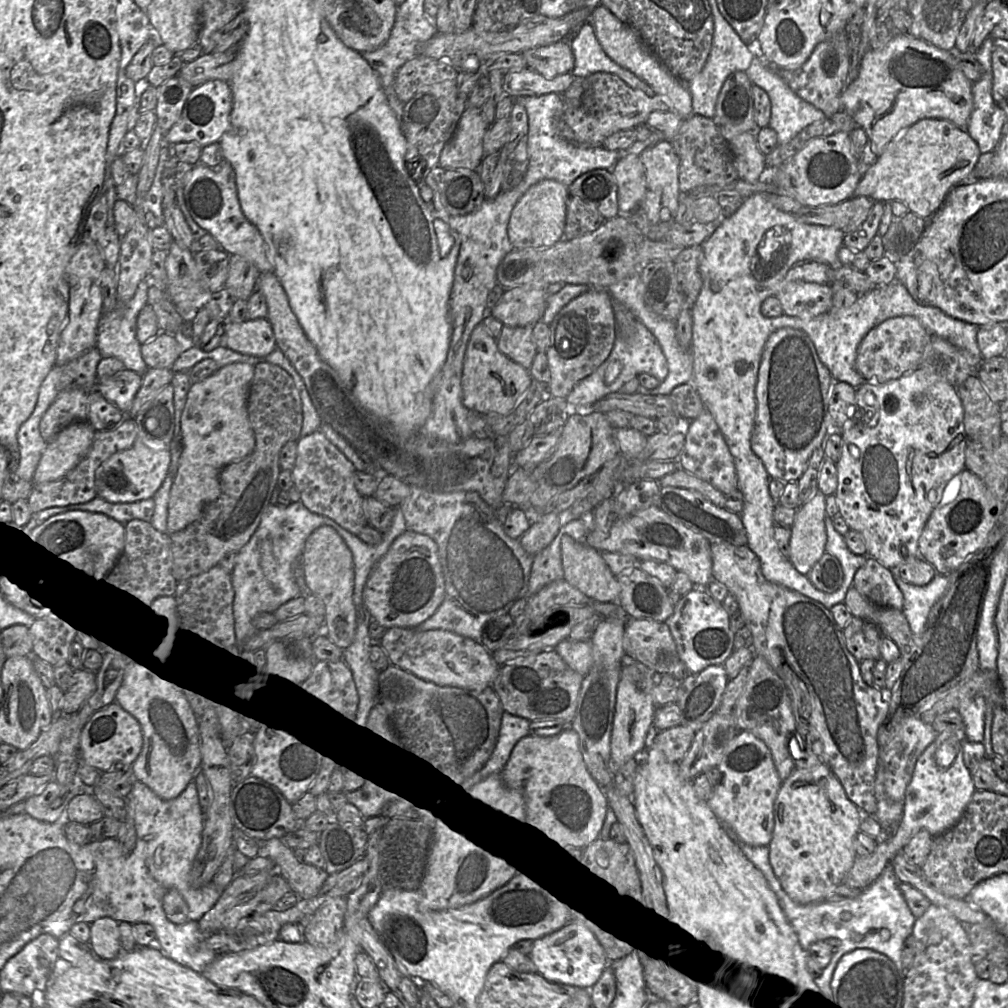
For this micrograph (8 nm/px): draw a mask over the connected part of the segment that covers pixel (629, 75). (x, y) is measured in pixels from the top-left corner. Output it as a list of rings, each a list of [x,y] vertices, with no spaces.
[[[589,22],[582,24],[572,32],[566,41],[575,58],[575,65],[571,73],[576,79],[584,79],[594,73],[605,72],[616,75],[630,87],[641,90],[649,96],[657,94],[646,81],[614,62],[605,53]]]

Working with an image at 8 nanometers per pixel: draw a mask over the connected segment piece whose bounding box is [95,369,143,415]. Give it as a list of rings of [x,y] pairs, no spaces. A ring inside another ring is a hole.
[[[123,369],[107,379],[99,380],[95,391],[127,415],[142,380],[143,375]]]

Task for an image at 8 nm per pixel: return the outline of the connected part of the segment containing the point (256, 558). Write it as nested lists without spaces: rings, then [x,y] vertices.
[[[301,501],[291,503],[286,507],[270,504],[249,542],[237,553],[235,566],[231,573],[231,581],[235,591],[233,638],[236,659],[243,653],[243,644],[257,631],[252,625],[252,620],[258,613],[273,613],[285,603],[301,595],[294,576],[294,565],[301,559],[309,535],[323,525],[330,526],[335,530],[339,526],[330,518],[312,513]]]

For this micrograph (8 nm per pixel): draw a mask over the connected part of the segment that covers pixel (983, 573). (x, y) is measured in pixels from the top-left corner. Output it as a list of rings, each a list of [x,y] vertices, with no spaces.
[[[996,550],[978,551],[948,574],[947,589],[931,608],[922,635],[917,636],[911,632],[902,610],[876,606],[853,586],[849,588],[844,603],[852,616],[873,623],[883,636],[893,640],[899,648],[903,663],[896,686],[888,692],[888,712],[877,733],[879,748],[887,744],[903,719],[920,717],[920,713],[933,706],[948,690],[968,679],[979,668],[977,627]]]

